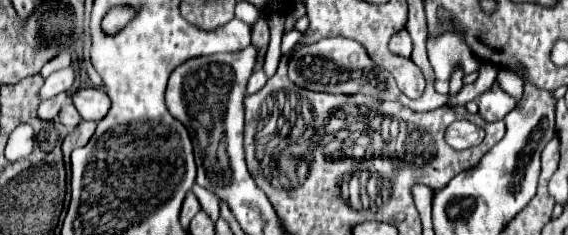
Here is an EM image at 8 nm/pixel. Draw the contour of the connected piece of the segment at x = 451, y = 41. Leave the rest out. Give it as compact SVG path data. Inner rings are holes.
M451 29L441 35L427 37L427 55L435 69L435 91L447 95L449 93L449 77L453 73L455 63L461 63L465 73L473 73L479 69L479 59L471 53L471 49L461 39L459 31Z

